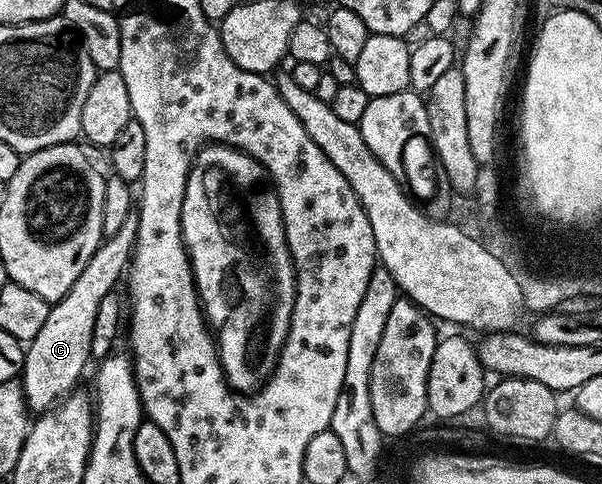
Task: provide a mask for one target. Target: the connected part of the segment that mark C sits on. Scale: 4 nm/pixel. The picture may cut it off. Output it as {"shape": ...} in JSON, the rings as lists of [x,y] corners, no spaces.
{"shape":[[[133,212],[126,216],[126,221],[122,223],[122,228],[118,228],[118,232],[114,232],[114,236],[105,238],[100,243],[100,247],[94,252],[94,256],[90,256],[90,260],[86,264],[86,268],[82,268],[82,273],[78,275],[78,280],[74,280],[74,284],[70,284],[70,292],[66,292],[66,296],[62,296],[58,301],[51,303],[48,307],[48,315],[46,316],[46,324],[42,324],[38,336],[34,336],[32,342],[27,343],[24,351],[24,373],[22,381],[24,383],[24,399],[28,402],[29,411],[47,412],[53,406],[64,401],[69,394],[77,389],[76,386],[80,382],[80,377],[84,374],[88,362],[92,358],[90,352],[90,336],[94,332],[94,319],[98,313],[98,307],[102,305],[102,299],[107,294],[113,293],[117,289],[116,285],[121,285],[122,279],[125,277],[126,271],[132,261],[132,252],[136,249],[136,233],[138,232],[139,213]]]}

